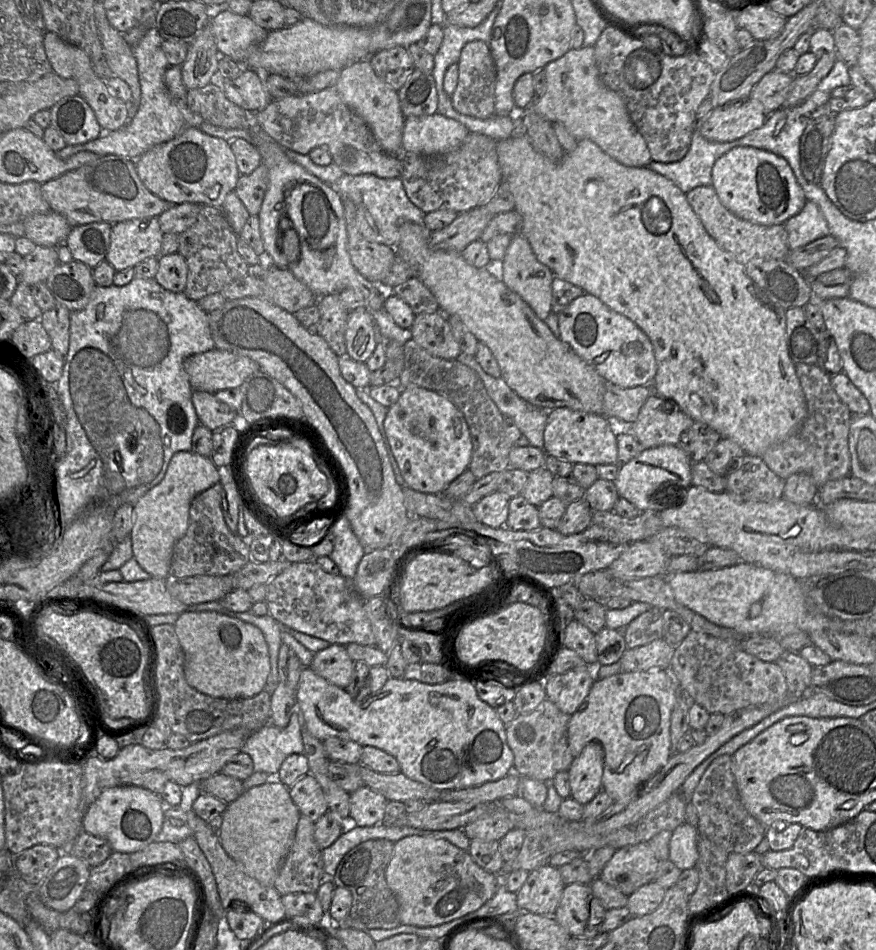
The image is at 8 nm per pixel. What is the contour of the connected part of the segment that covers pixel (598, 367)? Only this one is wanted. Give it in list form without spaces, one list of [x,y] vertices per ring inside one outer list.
[[[584,293],[575,298],[564,310],[558,313],[560,340],[570,348],[607,381],[623,388],[652,384],[657,374],[657,361],[649,337],[628,317],[620,314],[594,295]]]

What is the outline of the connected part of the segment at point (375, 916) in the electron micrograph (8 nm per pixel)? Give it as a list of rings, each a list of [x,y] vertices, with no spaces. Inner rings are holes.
[[[370,839],[344,855],[333,876],[333,883],[336,887],[348,889],[353,895],[353,903],[343,923],[337,923],[336,926],[366,931],[393,929],[401,925],[397,898],[386,881],[386,868],[392,859],[394,844],[387,839]]]

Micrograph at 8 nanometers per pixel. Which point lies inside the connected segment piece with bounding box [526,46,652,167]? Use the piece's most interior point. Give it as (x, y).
(575, 96)

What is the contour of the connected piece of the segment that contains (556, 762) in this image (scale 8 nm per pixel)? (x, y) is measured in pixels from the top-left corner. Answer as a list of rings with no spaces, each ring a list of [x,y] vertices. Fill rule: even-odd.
[[[548,699],[529,713],[517,714],[506,726],[507,743],[514,754],[513,772],[521,777],[551,782],[559,771],[567,771],[574,759],[567,741],[570,716]]]

